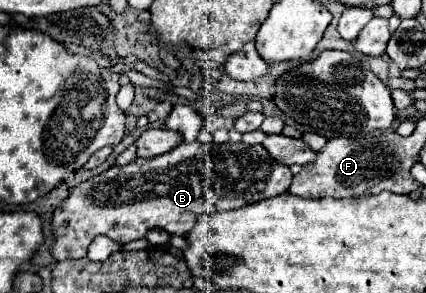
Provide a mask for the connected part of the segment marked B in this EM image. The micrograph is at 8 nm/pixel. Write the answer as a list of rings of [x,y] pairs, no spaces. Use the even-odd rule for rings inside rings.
[[[182,142],[174,150],[154,156],[154,158],[134,158],[126,166],[112,166],[106,172],[80,182],[68,198],[60,202],[60,206],[52,214],[52,248],[50,254],[56,262],[68,260],[68,258],[84,258],[90,242],[98,234],[106,234],[118,244],[126,244],[138,238],[144,238],[148,230],[152,228],[164,228],[168,234],[186,236],[190,228],[194,228],[200,214],[216,212],[216,210],[234,210],[240,206],[248,206],[266,198],[280,196],[288,192],[292,184],[292,172],[288,166],[278,164],[264,152],[260,144],[248,146],[244,142],[232,144],[206,144],[200,142]]]

